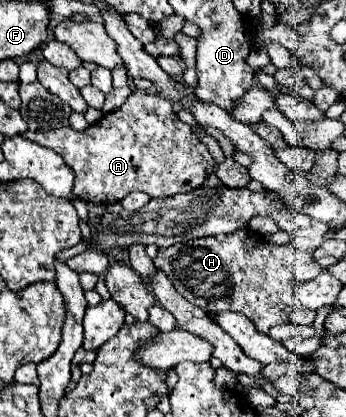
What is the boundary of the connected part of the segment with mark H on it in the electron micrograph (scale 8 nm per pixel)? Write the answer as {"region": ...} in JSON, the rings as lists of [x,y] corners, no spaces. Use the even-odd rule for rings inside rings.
{"region":[[[295,212],[295,214],[299,214],[297,228],[291,232],[291,242],[285,246],[269,244],[255,232],[249,232],[249,234],[233,232],[233,234],[217,234],[217,236],[209,236],[209,238],[195,238],[195,240],[173,244],[171,248],[159,250],[153,262],[159,270],[163,270],[167,274],[167,278],[173,282],[175,290],[183,298],[187,298],[191,304],[203,308],[209,314],[217,314],[217,312],[225,312],[225,310],[241,312],[257,326],[259,332],[269,332],[273,326],[287,324],[291,312],[301,306],[295,296],[297,284],[301,284],[309,278],[313,280],[317,274],[323,272],[323,268],[313,258],[313,252],[319,248],[329,226],[323,220],[315,220],[307,214],[301,214],[301,212]]]}

